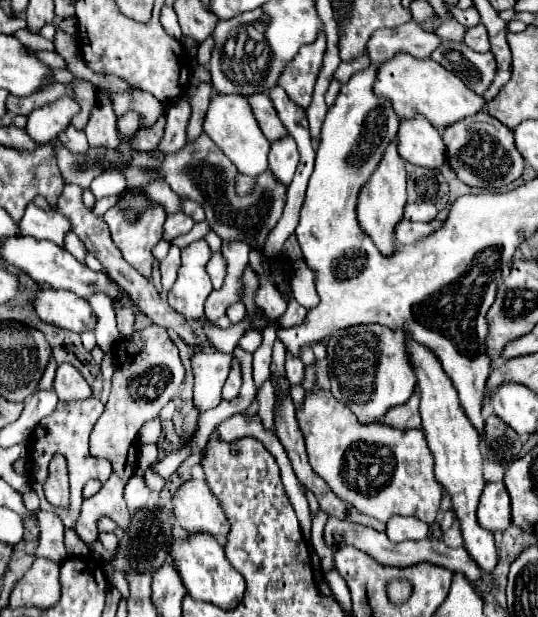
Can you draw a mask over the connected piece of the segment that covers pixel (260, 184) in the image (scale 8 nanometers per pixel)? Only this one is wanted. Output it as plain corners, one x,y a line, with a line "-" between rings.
202,134
194,144
186,144
174,156
166,156
164,162
154,160
152,152
142,152
134,156
130,168
126,168
128,186
138,186
146,184
146,180
164,178
178,196
190,198
206,210
206,222
224,242
238,240
248,244
250,250
262,250
270,230
282,218
282,210
286,204
286,186
278,182
270,170
266,170
254,180
254,188
250,190
250,194
238,196
236,176
238,168
206,134

